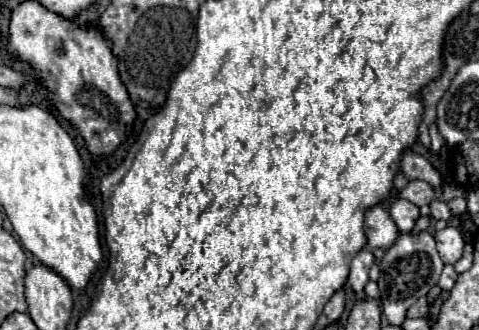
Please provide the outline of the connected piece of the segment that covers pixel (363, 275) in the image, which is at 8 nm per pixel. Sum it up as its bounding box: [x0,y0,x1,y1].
[348,249,374,293]

